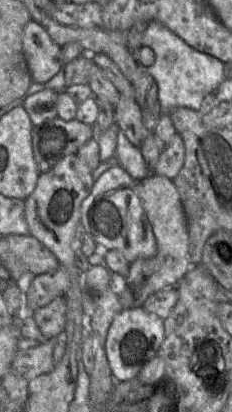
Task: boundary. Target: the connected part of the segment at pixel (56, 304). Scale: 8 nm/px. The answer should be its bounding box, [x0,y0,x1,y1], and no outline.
[32,297,67,339]

